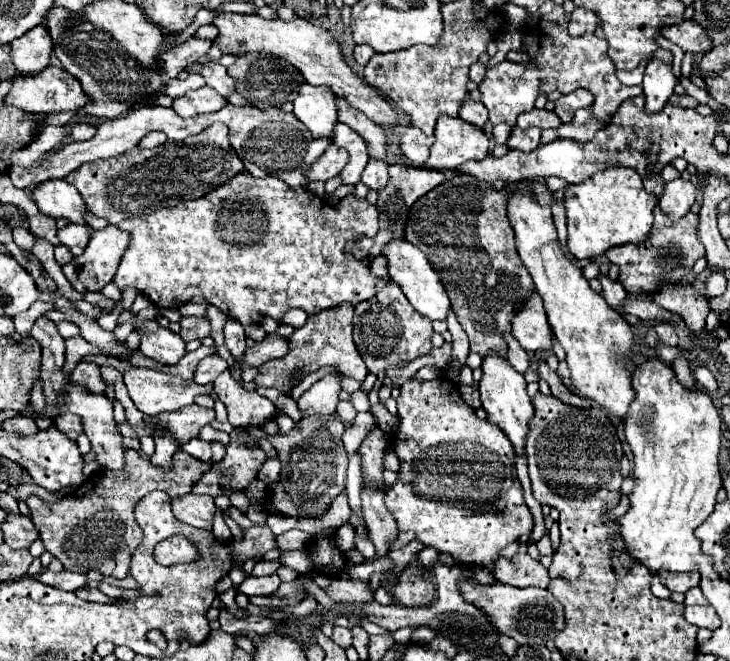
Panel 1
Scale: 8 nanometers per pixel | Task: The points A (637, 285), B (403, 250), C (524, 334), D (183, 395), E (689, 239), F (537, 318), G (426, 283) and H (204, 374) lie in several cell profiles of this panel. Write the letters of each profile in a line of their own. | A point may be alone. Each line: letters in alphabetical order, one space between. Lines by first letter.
A E
B G
C F
D
H

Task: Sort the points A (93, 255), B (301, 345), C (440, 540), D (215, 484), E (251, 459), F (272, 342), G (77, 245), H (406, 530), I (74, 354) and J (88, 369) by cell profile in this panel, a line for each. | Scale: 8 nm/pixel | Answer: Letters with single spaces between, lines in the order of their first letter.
A
B
C H
D E
F
G
I
J

